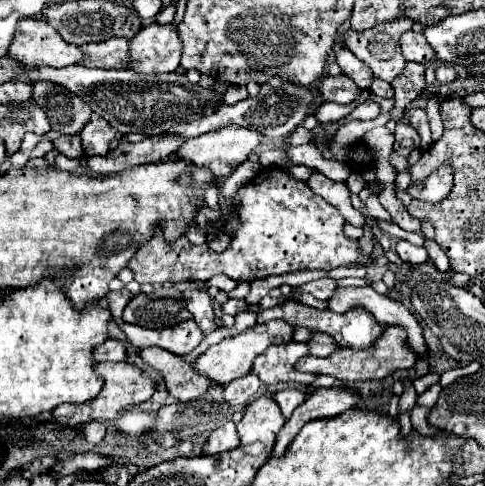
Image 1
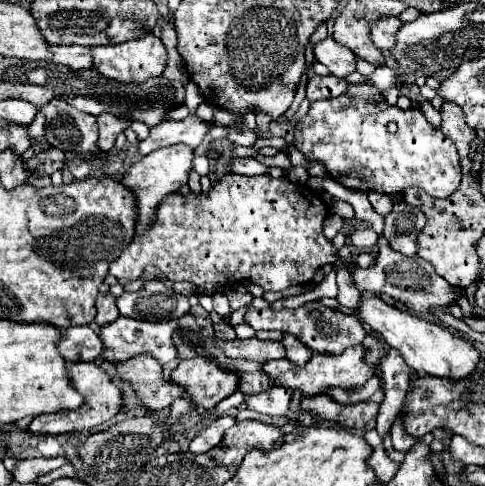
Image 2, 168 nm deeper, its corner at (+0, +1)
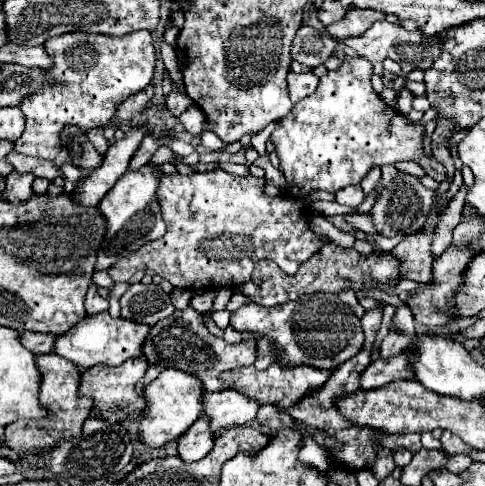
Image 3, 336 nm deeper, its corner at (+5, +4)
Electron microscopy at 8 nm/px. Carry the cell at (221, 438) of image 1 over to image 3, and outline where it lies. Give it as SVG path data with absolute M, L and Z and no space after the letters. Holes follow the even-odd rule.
M200 416L182 436L178 442L180 458L192 462L204 458L214 446L214 432L210 430L208 416Z

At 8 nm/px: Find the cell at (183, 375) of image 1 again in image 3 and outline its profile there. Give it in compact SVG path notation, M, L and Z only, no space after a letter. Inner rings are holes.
M132 358L126 360L120 366L96 366L90 370L82 372L82 380L80 380L80 394L82 396L92 396L94 398L94 412L108 420L110 424L120 422L122 418L134 416L138 412L142 412L146 408L146 396L136 394L136 382L146 374L148 362L144 358Z

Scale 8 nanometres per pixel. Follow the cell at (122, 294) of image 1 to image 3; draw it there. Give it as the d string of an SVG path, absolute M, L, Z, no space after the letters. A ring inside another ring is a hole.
M92 284L92 286L88 288L88 294L86 294L86 312L88 312L88 316L106 312L106 310L108 310L108 300L102 298L102 296L98 296L96 284Z

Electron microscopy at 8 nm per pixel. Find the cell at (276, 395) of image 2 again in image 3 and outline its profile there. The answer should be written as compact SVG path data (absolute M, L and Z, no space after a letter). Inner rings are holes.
M234 388L204 394L204 414L212 420L212 432L222 432L232 426L244 426L256 418L260 402Z

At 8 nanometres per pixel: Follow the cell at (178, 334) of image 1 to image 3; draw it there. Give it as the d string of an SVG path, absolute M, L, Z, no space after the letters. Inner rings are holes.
M108 312L86 316L82 322L78 322L66 334L58 336L56 354L78 364L82 370L92 368L96 364L118 366L126 358L144 356L144 342L148 338L150 328L152 326L148 326L148 324L138 324L138 322L132 322L126 318L112 318Z

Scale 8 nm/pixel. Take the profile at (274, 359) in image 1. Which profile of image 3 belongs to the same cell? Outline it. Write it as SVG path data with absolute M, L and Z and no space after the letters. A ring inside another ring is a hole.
M188 306L186 310L176 310L172 316L168 316L168 320L160 320L158 324L152 326L152 332L148 334L148 340L144 344L144 354L148 364L160 362L164 368L178 368L190 372L202 380L206 392L218 392L224 388L220 374L244 364L254 364L258 350L256 350L256 338L230 344L224 338L212 336L204 326L202 314L196 312L192 306Z

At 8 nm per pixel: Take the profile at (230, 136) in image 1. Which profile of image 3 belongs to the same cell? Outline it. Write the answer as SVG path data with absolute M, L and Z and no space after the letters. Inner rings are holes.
M152 162L144 164L138 170L126 170L126 174L114 184L114 188L100 200L98 208L106 216L108 232L106 232L104 248L98 252L96 270L108 270L116 260L138 250L142 244L164 236L166 226L160 216L160 204L156 198L160 178L162 178L162 168Z

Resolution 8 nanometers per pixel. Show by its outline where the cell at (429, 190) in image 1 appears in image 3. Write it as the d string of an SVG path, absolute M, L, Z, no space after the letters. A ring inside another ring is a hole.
M346 58L342 66L334 72L328 72L320 78L318 90L296 102L292 112L280 120L278 128L272 132L272 142L276 146L278 158L280 158L280 170L286 176L288 192L294 196L308 196L310 190L326 190L336 194L340 188L346 188L350 184L360 184L362 178L374 168L382 168L386 164L396 162L416 162L426 170L426 176L434 178L436 182L446 180L446 168L430 154L424 152L424 126L420 122L410 122L404 114L390 108L380 94L372 88L372 64L364 58Z

